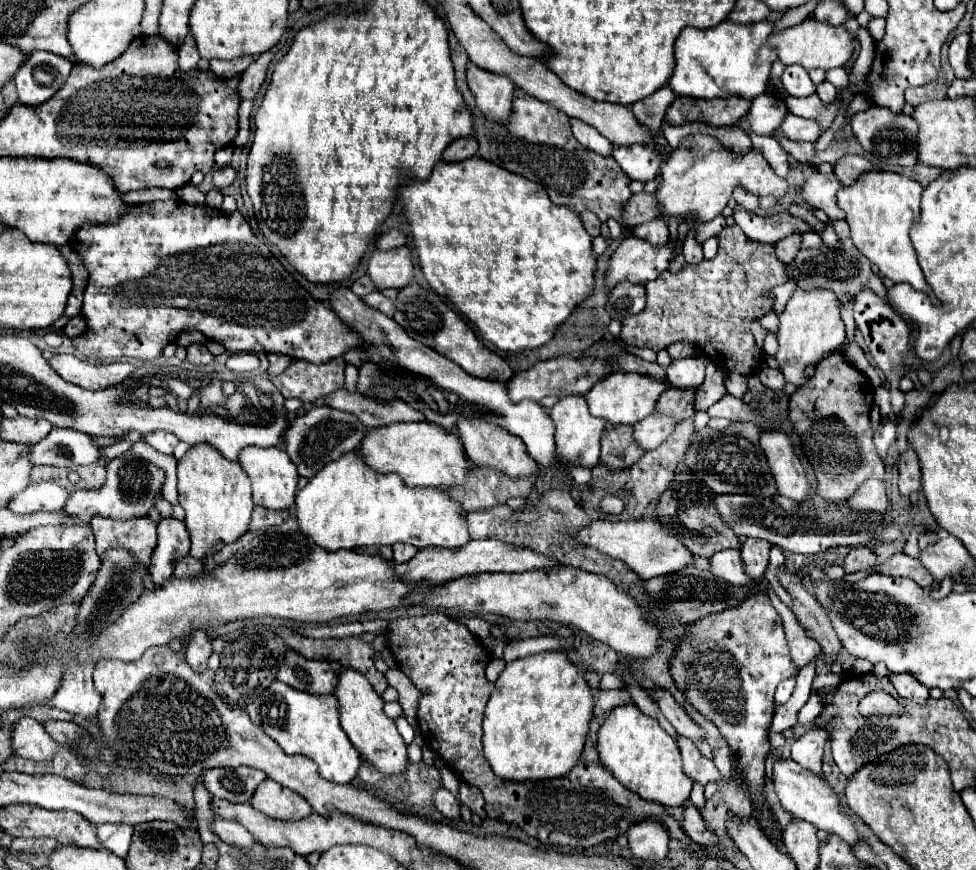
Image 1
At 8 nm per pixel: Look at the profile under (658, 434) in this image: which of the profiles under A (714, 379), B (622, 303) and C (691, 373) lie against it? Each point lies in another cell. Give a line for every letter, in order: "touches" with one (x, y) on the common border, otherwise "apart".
A: apart
B: apart
C: apart

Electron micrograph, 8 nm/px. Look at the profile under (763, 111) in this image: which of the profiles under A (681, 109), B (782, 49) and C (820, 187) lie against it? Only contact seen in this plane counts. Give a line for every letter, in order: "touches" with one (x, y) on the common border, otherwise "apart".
A: touches (743, 115)
B: apart
C: apart

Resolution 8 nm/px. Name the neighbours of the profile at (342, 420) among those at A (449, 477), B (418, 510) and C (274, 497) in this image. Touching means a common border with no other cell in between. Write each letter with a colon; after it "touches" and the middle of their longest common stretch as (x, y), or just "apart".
A: touches (360, 440)
B: touches (331, 463)
C: touches (289, 459)

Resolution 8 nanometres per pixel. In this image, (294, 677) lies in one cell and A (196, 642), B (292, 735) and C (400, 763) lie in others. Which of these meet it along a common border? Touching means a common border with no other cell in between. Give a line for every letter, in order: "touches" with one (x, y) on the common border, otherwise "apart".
A: apart
B: touches (302, 690)
C: touches (337, 684)

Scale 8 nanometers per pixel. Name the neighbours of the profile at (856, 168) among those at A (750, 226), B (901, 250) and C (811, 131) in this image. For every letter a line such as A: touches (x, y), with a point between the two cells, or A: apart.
A: apart
B: touches (861, 177)
C: apart

